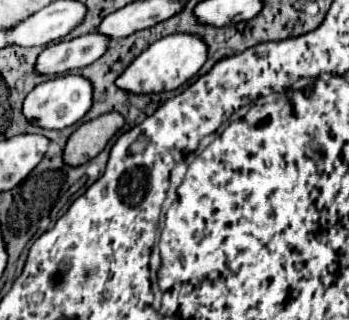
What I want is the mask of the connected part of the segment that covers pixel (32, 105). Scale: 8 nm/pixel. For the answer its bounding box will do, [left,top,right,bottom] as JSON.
[23,75,93,129]

